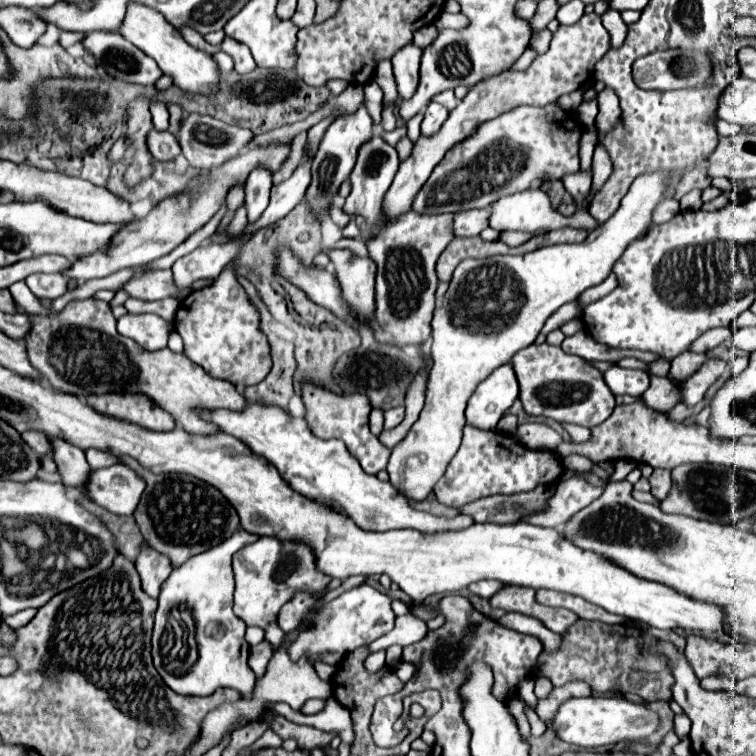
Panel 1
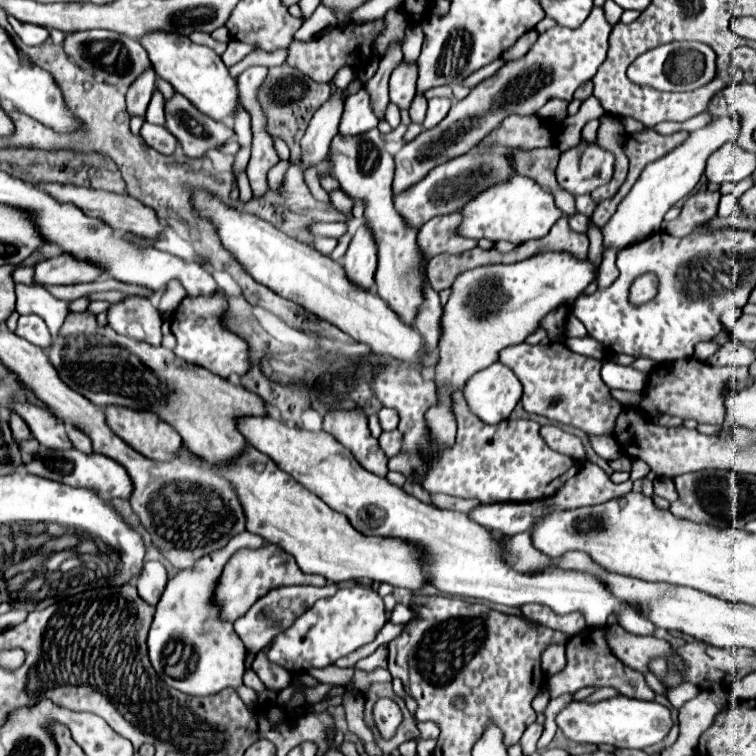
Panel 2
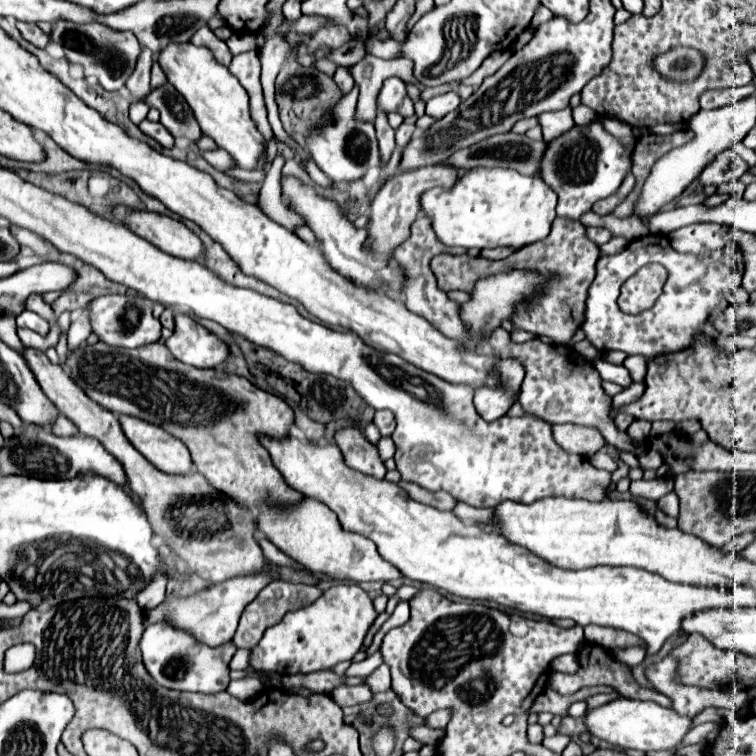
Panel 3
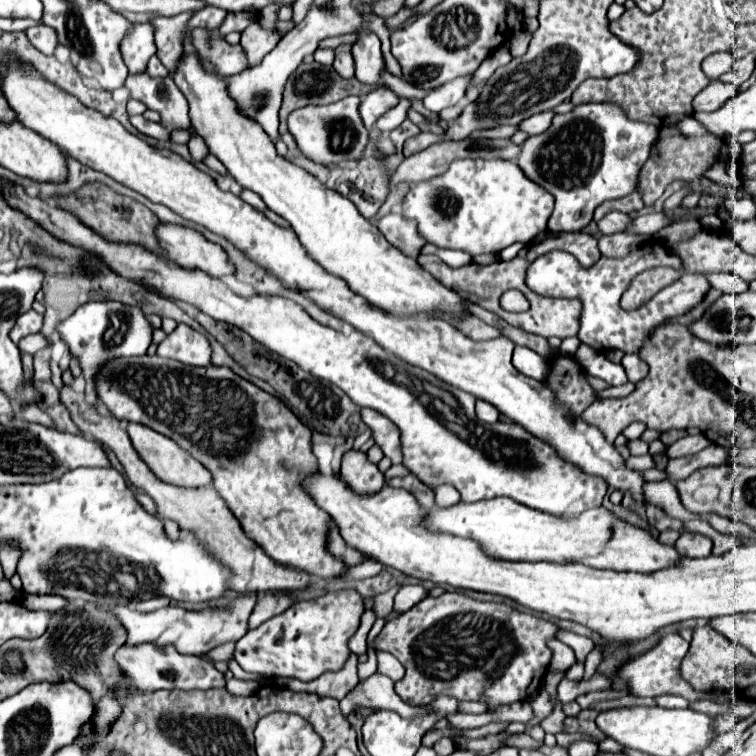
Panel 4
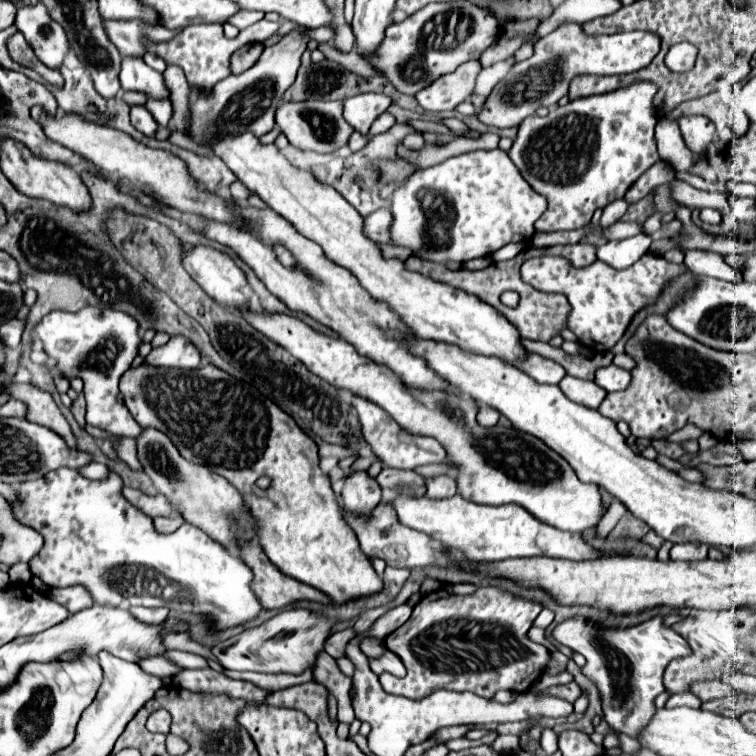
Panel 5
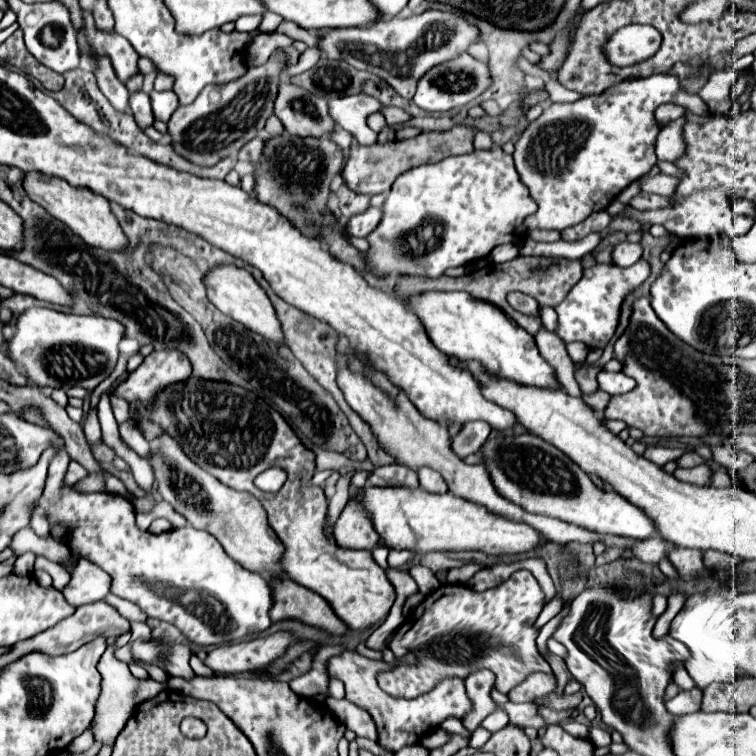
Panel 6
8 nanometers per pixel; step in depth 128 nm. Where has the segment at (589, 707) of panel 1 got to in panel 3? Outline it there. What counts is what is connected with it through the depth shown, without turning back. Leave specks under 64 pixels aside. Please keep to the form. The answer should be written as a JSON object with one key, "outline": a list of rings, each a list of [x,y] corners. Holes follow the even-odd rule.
{"outline":[[[616,698],[604,706],[590,710],[584,716],[584,724],[592,736],[610,742],[616,748],[642,752],[674,748],[690,730],[690,718],[676,714],[672,708],[664,708],[656,702],[640,702],[630,698]]]}

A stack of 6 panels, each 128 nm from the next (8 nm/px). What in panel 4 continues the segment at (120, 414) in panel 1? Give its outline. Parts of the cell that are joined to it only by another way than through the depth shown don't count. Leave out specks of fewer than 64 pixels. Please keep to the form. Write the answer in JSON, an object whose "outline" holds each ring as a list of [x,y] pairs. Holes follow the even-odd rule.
{"outline":[[[128,424],[126,432],[136,448],[136,452],[140,454],[140,458],[148,464],[148,468],[164,482],[174,484],[174,486],[184,486],[184,488],[198,488],[198,486],[208,486],[212,484],[212,476],[210,472],[198,462],[194,460],[188,452],[184,452],[174,440],[170,440],[168,436],[144,426],[144,424]]]}

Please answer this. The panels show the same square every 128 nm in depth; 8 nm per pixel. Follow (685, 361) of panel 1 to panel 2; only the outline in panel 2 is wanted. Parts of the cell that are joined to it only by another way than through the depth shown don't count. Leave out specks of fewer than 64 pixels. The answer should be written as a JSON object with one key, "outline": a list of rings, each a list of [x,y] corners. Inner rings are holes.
{"outline":[[[728,340],[724,346],[718,348],[718,352],[714,356],[710,356],[706,360],[706,364],[712,366],[720,366],[720,364],[728,364],[728,366],[750,366],[754,362],[754,350],[738,344],[736,340]]]}

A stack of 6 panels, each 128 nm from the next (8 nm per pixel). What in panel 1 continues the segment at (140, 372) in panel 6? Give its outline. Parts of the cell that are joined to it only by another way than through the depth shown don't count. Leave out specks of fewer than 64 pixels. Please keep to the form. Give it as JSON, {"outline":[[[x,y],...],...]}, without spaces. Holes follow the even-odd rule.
{"outline":[[[232,262],[212,286],[196,290],[180,302],[174,324],[184,340],[184,354],[214,378],[250,386],[262,382],[272,368],[270,344],[260,330],[260,312],[248,300],[236,272],[232,272]]]}

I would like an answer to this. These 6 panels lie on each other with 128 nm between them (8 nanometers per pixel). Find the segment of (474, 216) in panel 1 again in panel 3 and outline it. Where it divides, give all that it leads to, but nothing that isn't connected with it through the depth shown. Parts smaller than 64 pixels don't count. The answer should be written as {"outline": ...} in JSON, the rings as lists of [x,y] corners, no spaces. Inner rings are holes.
{"outline":[[[420,216],[414,224],[412,224],[412,234],[410,238],[398,246],[394,250],[394,258],[396,262],[404,268],[404,274],[408,276],[408,284],[404,284],[404,298],[406,298],[406,308],[416,312],[418,316],[424,316],[424,320],[428,320],[438,332],[444,332],[444,336],[454,338],[454,340],[464,340],[464,326],[458,318],[458,304],[448,300],[446,292],[442,292],[436,286],[434,274],[430,272],[430,260],[438,254],[466,254],[466,248],[448,248],[444,244],[440,244],[440,240],[436,240],[436,234],[432,232],[432,224],[426,216]]]}

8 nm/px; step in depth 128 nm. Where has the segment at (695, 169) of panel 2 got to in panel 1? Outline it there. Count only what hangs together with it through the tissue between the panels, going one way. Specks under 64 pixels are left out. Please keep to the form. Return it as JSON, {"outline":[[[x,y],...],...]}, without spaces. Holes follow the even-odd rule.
{"outline":[[[652,172],[638,176],[628,194],[622,198],[620,212],[616,212],[610,220],[606,220],[602,226],[592,230],[584,242],[578,244],[556,244],[556,246],[546,246],[538,248],[528,254],[520,256],[490,256],[490,258],[468,258],[462,260],[454,276],[450,280],[450,288],[442,298],[442,306],[434,310],[432,318],[432,370],[428,378],[428,388],[426,388],[426,404],[420,412],[420,418],[414,422],[410,432],[402,442],[398,442],[392,448],[392,456],[388,462],[388,474],[390,474],[390,484],[396,486],[400,494],[408,500],[424,500],[434,484],[442,478],[448,462],[454,458],[458,452],[460,440],[462,440],[462,428],[466,426],[466,404],[472,392],[476,390],[476,384],[480,380],[486,380],[498,366],[510,362],[510,358],[530,346],[536,336],[540,334],[544,322],[548,316],[552,316],[562,304],[576,300],[586,288],[600,284],[610,272],[614,262],[622,256],[626,246],[638,238],[650,224],[652,224],[652,210],[656,204],[670,194],[674,188],[674,182],[668,182],[664,172]]]}

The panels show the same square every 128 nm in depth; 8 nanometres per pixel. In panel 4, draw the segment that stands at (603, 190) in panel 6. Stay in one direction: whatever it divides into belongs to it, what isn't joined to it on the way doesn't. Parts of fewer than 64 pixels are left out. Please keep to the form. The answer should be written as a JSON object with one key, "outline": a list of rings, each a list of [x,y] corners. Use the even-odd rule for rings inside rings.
{"outline":[[[580,104],[568,114],[558,114],[548,132],[530,136],[522,144],[518,166],[532,182],[544,186],[556,198],[548,230],[578,232],[588,226],[596,206],[632,194],[638,184],[638,172],[648,160],[656,138],[656,126],[626,118],[616,104]]]}

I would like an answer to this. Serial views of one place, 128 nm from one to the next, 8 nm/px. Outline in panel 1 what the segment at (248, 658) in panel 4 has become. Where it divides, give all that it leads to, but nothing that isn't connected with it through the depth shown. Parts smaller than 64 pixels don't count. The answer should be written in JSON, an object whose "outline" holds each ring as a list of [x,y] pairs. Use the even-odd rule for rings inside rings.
{"outline":[[[362,584],[358,588],[352,588],[344,594],[340,594],[332,602],[328,602],[318,612],[314,626],[310,630],[300,632],[300,636],[290,644],[288,654],[292,660],[298,660],[302,656],[306,656],[310,660],[314,654],[320,654],[326,650],[348,654],[348,652],[352,652],[364,644],[374,642],[376,638],[384,636],[392,628],[394,628],[394,612],[390,608],[388,594],[376,590],[368,584]]]}

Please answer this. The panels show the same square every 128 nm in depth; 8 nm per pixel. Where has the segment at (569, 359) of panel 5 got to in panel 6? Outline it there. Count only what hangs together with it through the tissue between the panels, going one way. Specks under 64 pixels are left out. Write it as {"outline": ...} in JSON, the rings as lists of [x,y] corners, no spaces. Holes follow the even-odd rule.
{"outline":[[[586,362],[576,366],[576,372],[574,372],[574,376],[576,376],[576,382],[578,382],[578,386],[580,386],[580,390],[582,390],[582,392],[590,394],[590,392],[598,390],[596,374],[598,374],[600,370],[602,370],[600,366],[590,366],[590,364],[586,364]]]}

